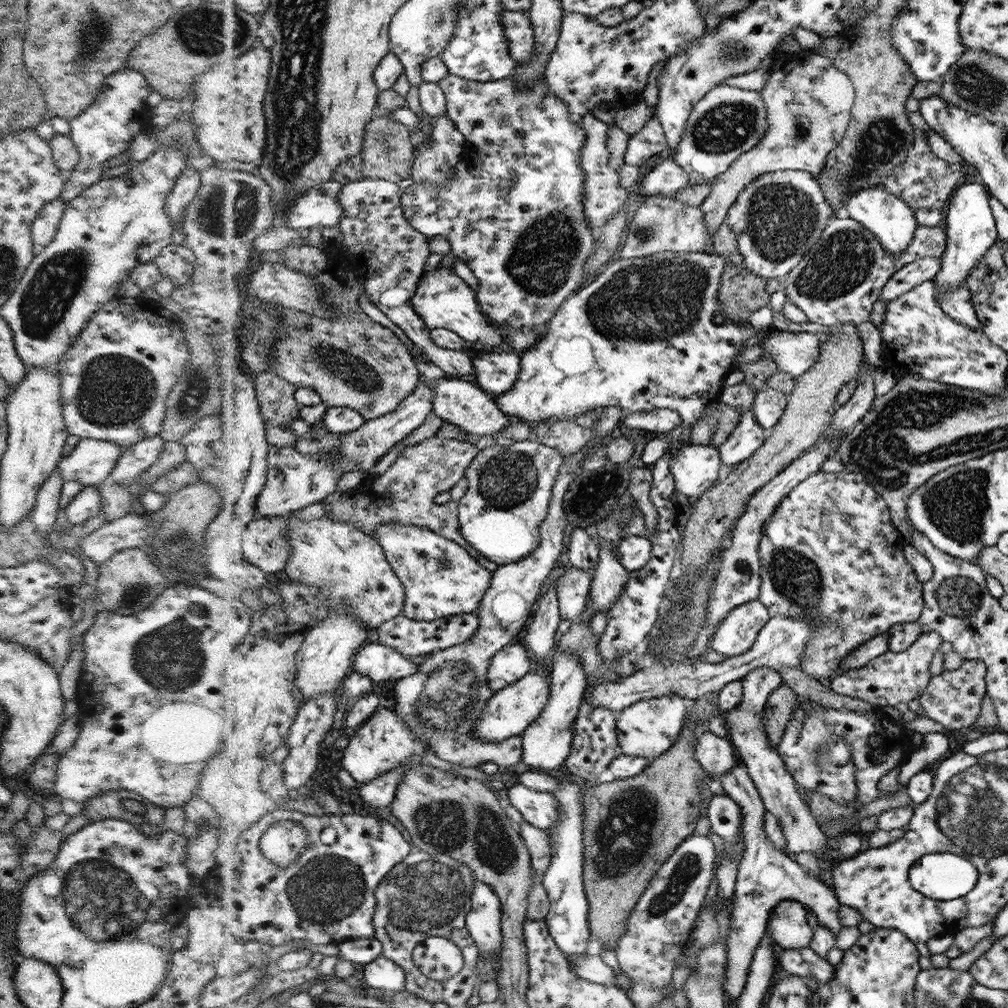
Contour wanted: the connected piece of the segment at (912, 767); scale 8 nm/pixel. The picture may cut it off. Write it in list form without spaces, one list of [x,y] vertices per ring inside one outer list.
[[[930,732],[924,735],[924,740],[918,750],[914,751],[908,761],[904,762],[898,771],[897,783],[900,789],[905,789],[906,784],[930,763],[939,763],[948,751],[948,738],[940,732]]]

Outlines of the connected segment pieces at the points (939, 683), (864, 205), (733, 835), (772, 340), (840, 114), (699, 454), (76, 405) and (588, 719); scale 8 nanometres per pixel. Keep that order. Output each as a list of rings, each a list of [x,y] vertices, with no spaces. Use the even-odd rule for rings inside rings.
[[[978,658],[965,660],[956,670],[944,670],[931,678],[931,684],[918,698],[922,708],[922,715],[930,720],[942,724],[948,730],[967,729],[976,723],[981,714],[984,694],[987,693],[985,680],[986,664]]]
[[[881,186],[850,193],[845,198],[845,209],[850,218],[862,223],[862,226],[879,238],[884,252],[892,258],[900,258],[912,244],[912,238],[916,236],[916,228],[919,224],[918,219],[915,218],[915,211],[903,199],[886,191]]]
[[[726,794],[714,795],[706,804],[705,814],[710,820],[711,832],[721,836],[726,845],[732,845],[739,838],[742,808],[738,802]]]
[[[671,251],[632,259],[613,259],[598,275],[595,275],[593,279],[587,281],[572,297],[567,298],[567,301],[560,306],[555,316],[546,323],[545,331],[542,336],[540,336],[540,341],[522,354],[519,354],[523,366],[519,380],[515,382],[515,385],[508,390],[507,393],[492,396],[492,399],[494,399],[497,404],[498,410],[501,410],[507,416],[517,416],[534,425],[544,420],[548,421],[549,419],[574,419],[582,414],[594,414],[610,406],[623,408],[626,415],[632,414],[633,412],[643,412],[643,410],[650,412],[651,410],[658,410],[659,408],[675,410],[683,418],[683,424],[672,432],[662,433],[662,435],[650,441],[644,447],[641,458],[647,465],[651,465],[657,460],[660,460],[672,446],[681,442],[683,435],[688,432],[688,428],[700,418],[700,414],[702,414],[706,404],[710,404],[712,400],[717,400],[716,396],[718,396],[720,390],[722,390],[722,382],[724,382],[724,378],[726,378],[726,376],[730,374],[730,370],[732,370],[732,360],[734,360],[734,356],[737,356],[738,351],[742,348],[743,342],[750,337],[756,337],[759,340],[760,346],[772,354],[771,360],[779,367],[780,371],[788,374],[788,376],[793,379],[800,378],[808,369],[814,367],[816,358],[818,358],[821,353],[821,339],[823,337],[808,332],[794,333],[780,331],[774,326],[771,326],[768,330],[757,330],[754,326],[750,325],[750,321],[733,322],[731,318],[725,318],[725,322],[719,321],[718,314],[722,312],[719,290],[722,284],[724,270],[727,269],[727,261],[729,261],[729,259],[724,259],[724,257],[712,252],[680,253]]]
[[[798,54],[778,70],[770,72],[770,79],[759,93],[767,114],[762,140],[741,154],[726,172],[708,182],[712,185],[711,192],[699,206],[710,238],[716,236],[716,231],[726,222],[728,209],[736,197],[761,174],[803,170],[818,176],[826,168],[829,152],[838,146],[851,122],[855,99],[852,81],[847,74],[836,72],[828,57],[814,54],[814,58],[802,58]]]
[[[684,445],[671,456],[675,487],[685,499],[697,498],[714,486],[721,464],[719,450],[708,445]]]
[[[118,295],[96,311],[82,329],[67,354],[58,362],[56,373],[61,381],[63,419],[69,434],[82,439],[115,442],[127,449],[141,440],[159,434],[163,429],[166,399],[186,368],[190,348],[184,340],[184,323],[162,306],[162,303]]]
[[[582,699],[579,714],[574,722],[572,750],[563,764],[568,769],[568,773],[582,777],[587,783],[598,783],[602,774],[621,753],[617,726],[617,713],[606,708],[594,708],[586,699]]]

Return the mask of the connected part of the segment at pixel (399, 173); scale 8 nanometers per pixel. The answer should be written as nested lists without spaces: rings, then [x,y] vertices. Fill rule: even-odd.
[[[392,116],[374,119],[367,128],[363,151],[348,162],[343,162],[336,170],[333,180],[343,185],[364,179],[390,179],[392,182],[402,182],[413,176],[413,166],[417,148],[412,144],[413,130]]]

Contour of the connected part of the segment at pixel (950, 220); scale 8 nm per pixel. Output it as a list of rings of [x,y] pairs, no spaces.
[[[976,182],[964,183],[964,186],[956,191],[951,198],[946,214],[947,248],[942,254],[942,268],[932,280],[933,290],[936,292],[936,300],[940,293],[953,286],[965,286],[970,273],[976,269],[976,265],[982,263],[988,249],[998,241],[996,223],[990,209],[990,194],[987,187]]]

